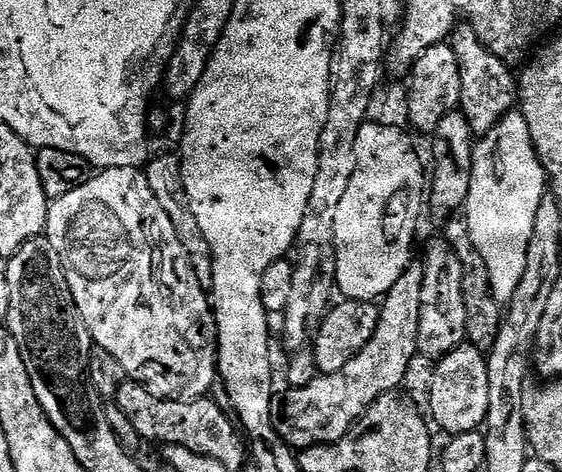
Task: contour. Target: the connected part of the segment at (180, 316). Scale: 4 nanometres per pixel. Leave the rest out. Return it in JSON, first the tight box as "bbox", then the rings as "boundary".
{"bbox":[45,169,219,402],"boundary":[[[100,169],[81,188],[54,199],[47,207],[45,237],[61,256],[69,292],[73,292],[92,343],[116,357],[130,381],[140,382],[153,396],[174,402],[192,402],[212,393],[219,361],[213,303],[197,280],[177,232],[173,232],[173,220],[157,204],[157,196],[153,196],[142,169]]]}

